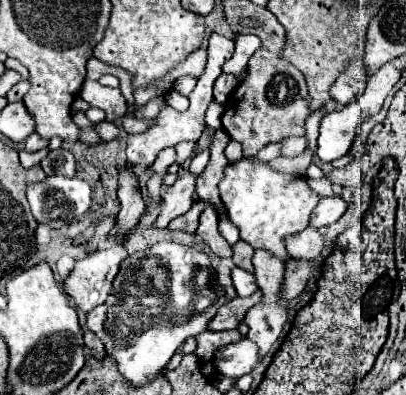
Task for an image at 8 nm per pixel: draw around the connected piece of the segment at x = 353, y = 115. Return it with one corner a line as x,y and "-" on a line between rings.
357,101
329,111
319,123
319,147
317,155
321,161
335,161
349,153
355,131
361,123
361,107

